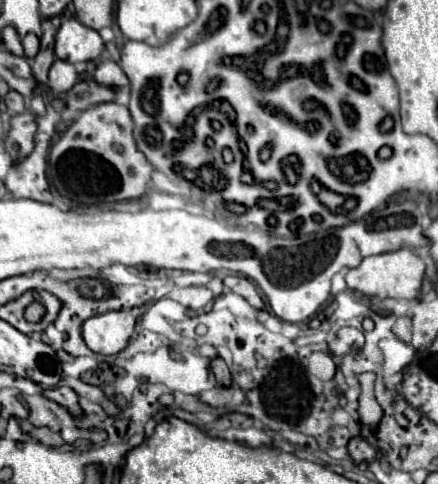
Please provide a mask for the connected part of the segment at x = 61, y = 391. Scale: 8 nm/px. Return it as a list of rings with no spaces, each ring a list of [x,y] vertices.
[[[60,385],[60,387],[48,389],[48,391],[46,391],[46,397],[52,399],[52,401],[56,401],[56,403],[60,403],[62,407],[66,407],[66,409],[70,411],[72,417],[80,417],[80,415],[84,415],[82,407],[78,405],[78,395],[74,397],[74,391],[72,391],[70,387],[62,387],[62,385]]]

